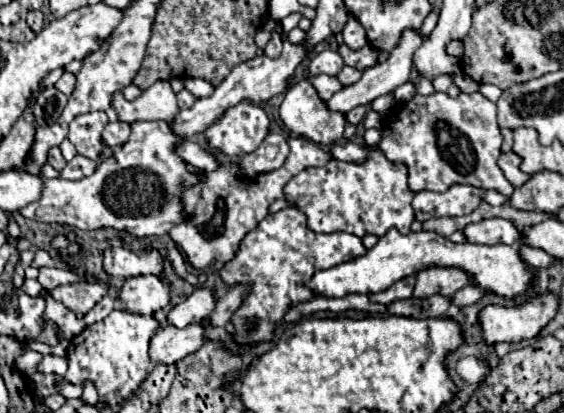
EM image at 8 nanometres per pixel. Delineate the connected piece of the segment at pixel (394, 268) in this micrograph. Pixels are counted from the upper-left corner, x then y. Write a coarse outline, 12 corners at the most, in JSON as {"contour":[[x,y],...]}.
{"contour":[[389,231],[365,255],[317,271],[317,297],[371,295],[427,267],[461,267],[521,295],[533,267],[517,245]]}

